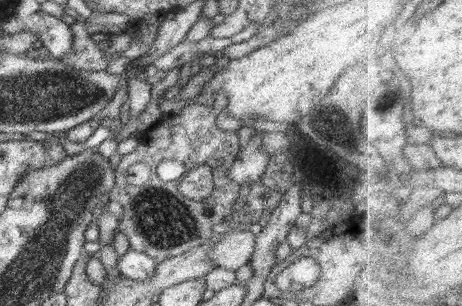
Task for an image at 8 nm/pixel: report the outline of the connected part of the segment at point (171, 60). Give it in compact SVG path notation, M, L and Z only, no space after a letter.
M252 23L240 33L229 38L212 38L210 35L200 41L182 40L178 45L174 46L170 51L161 53L154 61L153 65L158 70L168 72L175 67L189 67L193 65L204 54L216 55L217 51L223 51L225 47L235 43L250 41L259 33L261 23Z

